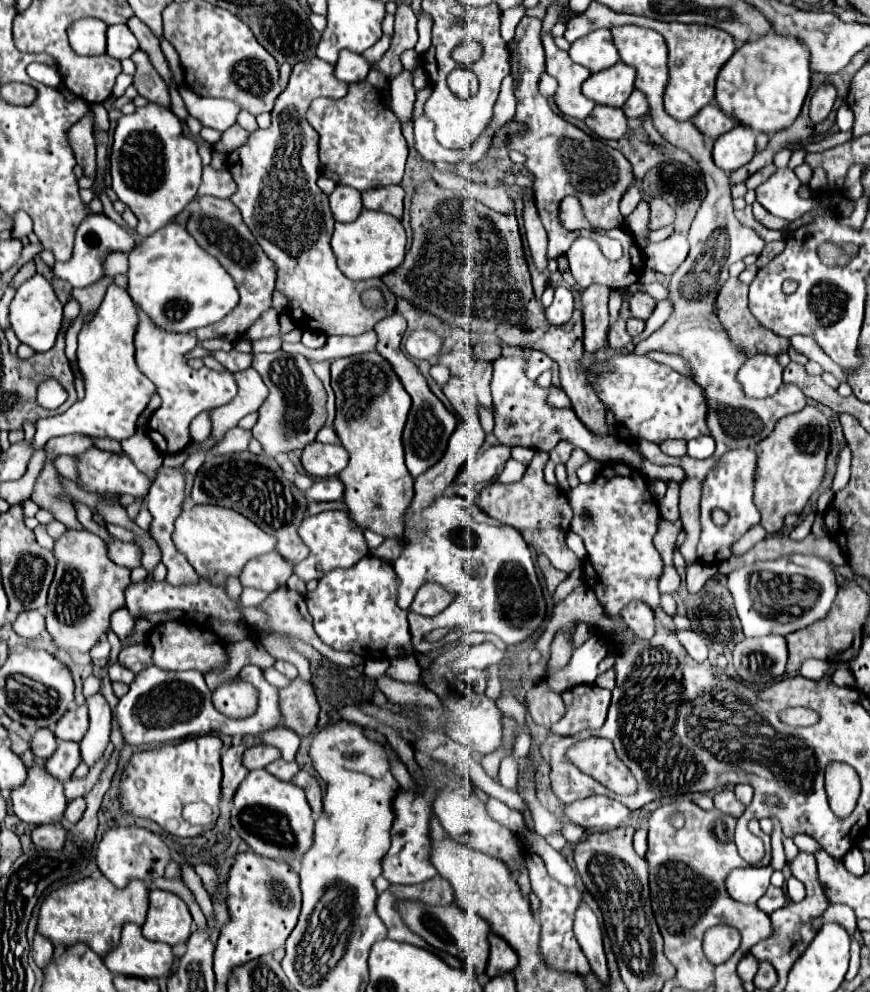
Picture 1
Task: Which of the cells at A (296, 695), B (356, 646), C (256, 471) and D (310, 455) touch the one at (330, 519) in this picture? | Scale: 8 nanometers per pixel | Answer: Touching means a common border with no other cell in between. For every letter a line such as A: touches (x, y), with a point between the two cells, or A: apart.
A: apart
B: touches (344, 567)
C: touches (302, 541)
D: apart

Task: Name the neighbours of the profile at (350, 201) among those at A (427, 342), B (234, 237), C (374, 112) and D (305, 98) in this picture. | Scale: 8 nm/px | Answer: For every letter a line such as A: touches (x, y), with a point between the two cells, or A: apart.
A: apart
B: apart
C: touches (350, 187)
D: touches (330, 210)

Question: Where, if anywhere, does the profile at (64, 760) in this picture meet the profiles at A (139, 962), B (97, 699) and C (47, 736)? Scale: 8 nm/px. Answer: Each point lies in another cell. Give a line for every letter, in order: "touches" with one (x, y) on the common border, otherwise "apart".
A: apart
B: touches (79, 751)
C: touches (54, 751)

